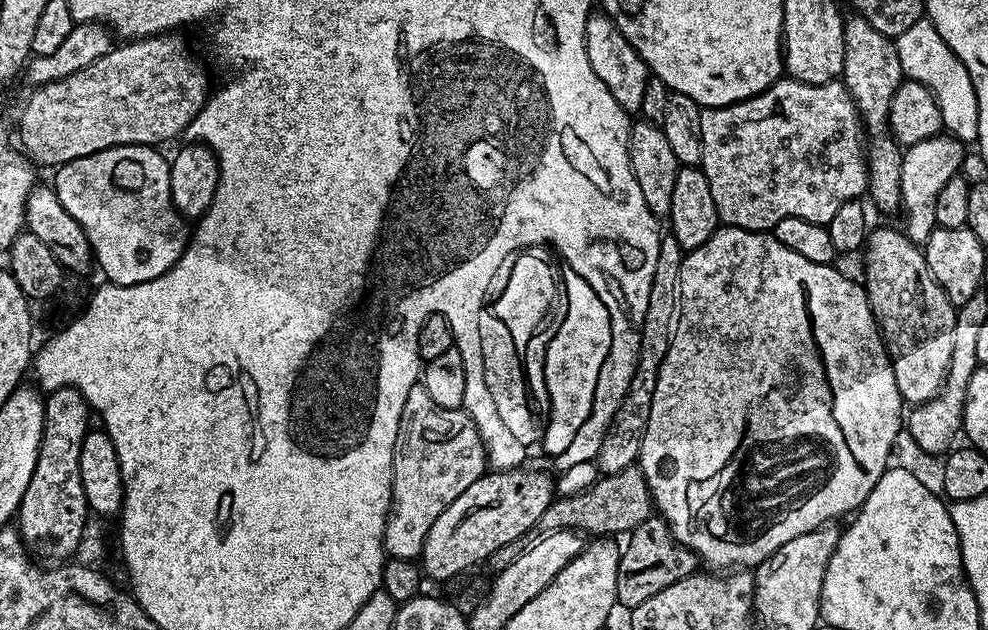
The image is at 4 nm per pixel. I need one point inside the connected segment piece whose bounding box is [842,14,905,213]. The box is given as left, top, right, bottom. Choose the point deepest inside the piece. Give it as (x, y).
(872, 73)

